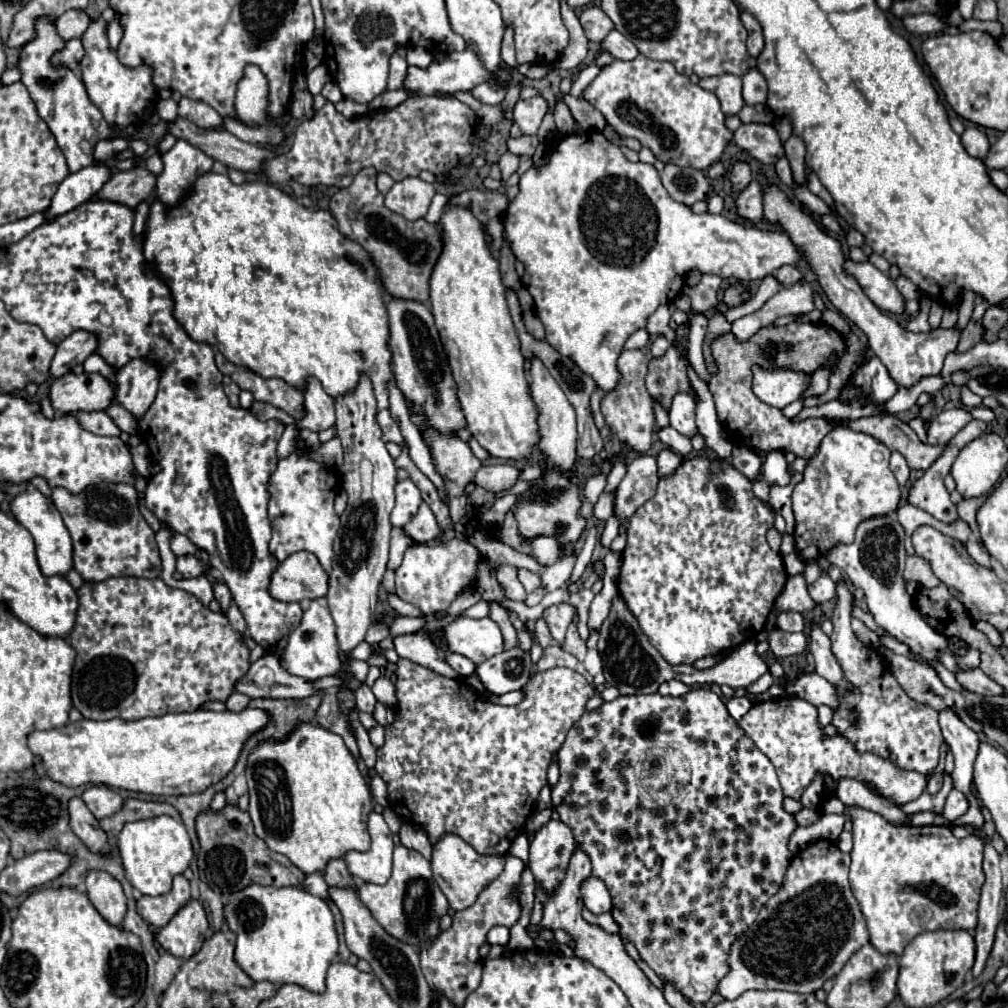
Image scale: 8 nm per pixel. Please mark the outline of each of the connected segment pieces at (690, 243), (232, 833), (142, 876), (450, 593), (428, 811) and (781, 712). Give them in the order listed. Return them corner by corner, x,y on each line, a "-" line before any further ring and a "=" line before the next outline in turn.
590,131
584,135
568,135
564,137
560,143
550,147
550,155
548,155
548,165
534,169
530,167
522,177
520,177
520,193
510,201
506,213
504,213
504,227
506,227
506,241
510,241
510,249
516,255
518,261
524,263
526,273
522,277
524,287
530,291
534,305
536,305
536,315
540,317
540,321
544,323
546,329
546,341
558,349
558,353
562,353
564,357
570,357
578,369
582,369
582,373
586,373
588,377
594,379
594,383
598,385
598,389
602,389
604,393
612,393
618,387
618,381
622,379
618,367
616,367
616,359
620,357
626,339
638,331
640,327
646,327
646,319
664,303
670,301
680,293
682,289
682,281
684,275
692,269
698,269
700,273
710,273
710,275
718,275
724,279
738,279
738,281
760,281
768,275
772,275
776,269
780,269
782,265
794,265
800,261
800,253
798,249
792,245
792,241
788,239
786,233
778,233
778,231
760,231
752,225
740,225
734,221
728,221
722,215
710,215
710,213
702,213
702,215
694,215
690,211
688,205
676,203
666,189
662,187
662,181
658,177
658,171
652,165
646,163
630,163
620,147
612,145
602,133
598,131
=
226,803
222,811
202,811
196,817
196,831
202,847
202,855
198,859
200,879
208,883
214,891
218,889
222,895
230,895
238,889
246,889
246,885
298,885
304,873
294,867
288,857
266,849
266,843
254,833
254,825
250,821
248,811
242,811
238,805
=
168,815
126,823
124,829
120,831
118,849
130,885
136,887
142,895
154,897
168,893
172,887
172,877
184,873
184,869
188,869
194,857
192,841
186,833
184,823
=
454,537
454,539
450,539
448,543
444,543
440,547
426,547
426,545
422,545
422,547
408,547
408,551
404,553
402,565
396,569
396,595
402,601
408,601
408,603
416,605
422,613
446,611
462,589
474,585
478,561
480,561
478,551
464,537
=
398,659
396,663
396,709
394,721
386,725
386,743
378,749
376,773
388,785
388,803
394,813
426,831
434,845
442,835
454,833
470,843
480,855
506,855
526,819
536,809
540,789
548,783
546,771
552,753
560,749
574,721
582,717
594,687
576,671
566,667
534,673
524,687
524,699
514,707
490,703
474,695
462,681
442,677
418,663
=
786,695
776,701
754,703
754,707
738,721
738,725
774,763
784,795
792,795
794,799
802,797
816,775
830,777
834,781
840,781
842,777
856,779
874,795
890,801
892,807
900,807
918,799
928,785
926,775
898,769
898,765
894,765
890,757
878,757
876,753
858,753
858,749
854,749
854,745
842,735
826,737
824,727
818,723
818,709
800,697

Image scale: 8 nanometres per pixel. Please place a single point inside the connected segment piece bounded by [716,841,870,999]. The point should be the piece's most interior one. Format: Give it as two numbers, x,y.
813,925

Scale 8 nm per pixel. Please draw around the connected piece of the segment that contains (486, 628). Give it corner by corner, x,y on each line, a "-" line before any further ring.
460,617
444,627
444,637
448,653
460,653
474,663
482,663
504,651
502,631
490,617

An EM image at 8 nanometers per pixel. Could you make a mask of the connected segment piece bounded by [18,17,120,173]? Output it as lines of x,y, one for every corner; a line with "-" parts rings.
40,17
34,25
34,31
36,31
36,37
30,39
20,49
20,57
18,57
18,69
22,75
22,83
26,85
32,101
36,103
38,115
46,121
48,129
56,137
58,147
66,155
70,171
76,173
94,163
94,145
100,139
106,139
110,133
116,133
120,129
116,129
116,127
110,129
110,125
104,121
100,109
90,101
82,81
74,75
72,69
68,69
66,65
52,63
54,53
62,51
66,45
66,41
62,41
62,37
58,37
54,19

